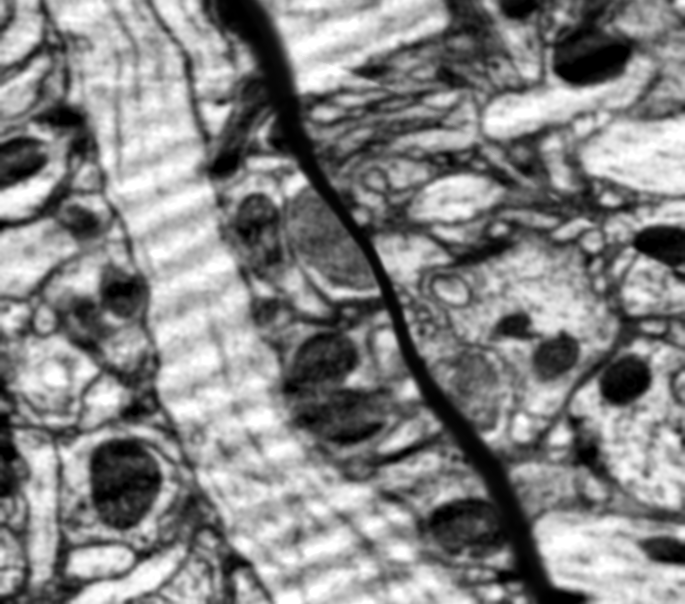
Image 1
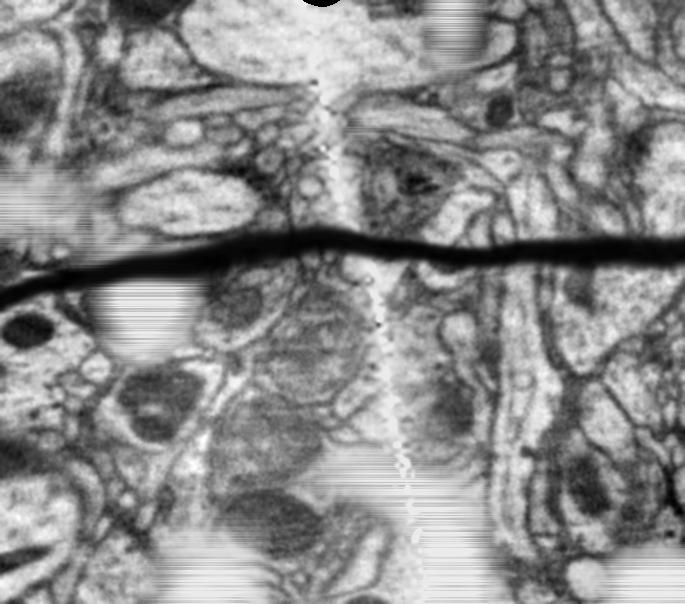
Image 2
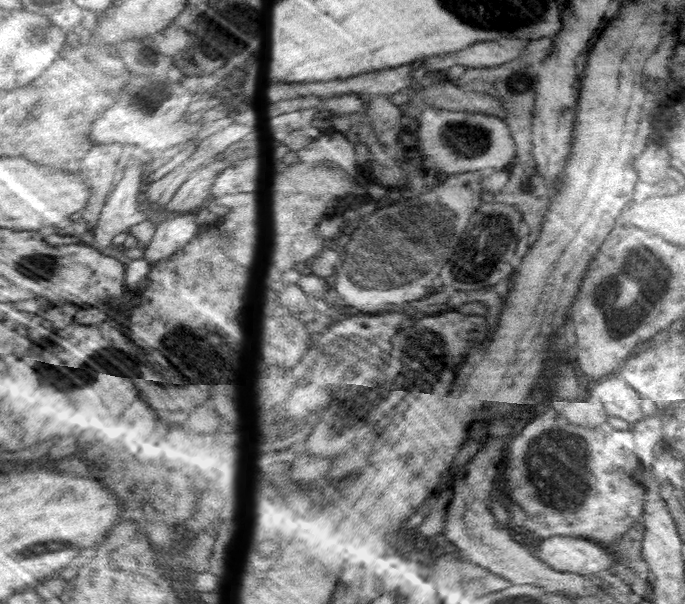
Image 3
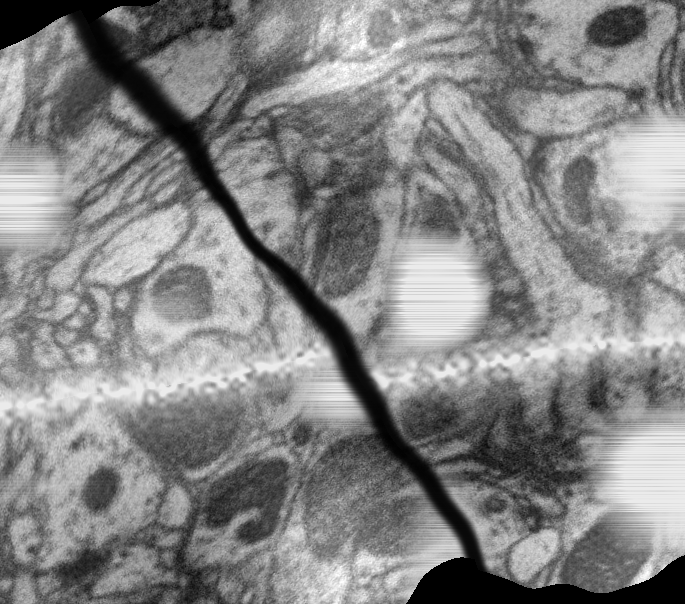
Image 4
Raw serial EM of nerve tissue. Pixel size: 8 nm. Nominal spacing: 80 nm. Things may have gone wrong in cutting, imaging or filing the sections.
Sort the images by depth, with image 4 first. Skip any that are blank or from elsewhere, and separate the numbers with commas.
4, 2, 3, 1

